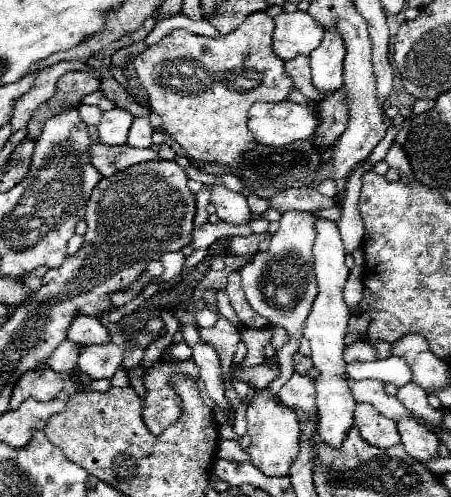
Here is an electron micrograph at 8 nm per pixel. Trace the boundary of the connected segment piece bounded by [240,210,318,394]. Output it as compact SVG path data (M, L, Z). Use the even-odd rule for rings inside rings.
M286 210L282 212L282 218L278 220L280 230L272 236L270 248L266 252L254 254L254 258L240 270L242 274L242 290L246 294L246 300L250 306L264 316L270 324L286 328L290 334L288 344L278 352L278 364L280 364L280 376L268 384L266 388L272 394L278 394L282 384L294 374L294 362L292 356L298 352L304 322L310 314L312 302L316 298L318 286L316 286L316 276L312 272L312 244L314 244L314 220L310 212L302 210Z

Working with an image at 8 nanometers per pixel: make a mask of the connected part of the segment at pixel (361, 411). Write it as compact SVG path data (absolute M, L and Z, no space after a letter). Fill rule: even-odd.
M356 404L354 420L368 444L388 448L400 442L396 424L392 424L392 420L384 420L384 416L380 416L372 404Z

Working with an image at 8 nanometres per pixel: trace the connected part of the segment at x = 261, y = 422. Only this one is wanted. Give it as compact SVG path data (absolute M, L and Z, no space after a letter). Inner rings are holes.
M258 390L252 398L248 410L246 410L246 422L248 422L248 456L250 462L262 470L266 476L288 476L288 470L292 462L298 456L300 450L300 424L290 408L286 408L278 396L270 396L266 390Z

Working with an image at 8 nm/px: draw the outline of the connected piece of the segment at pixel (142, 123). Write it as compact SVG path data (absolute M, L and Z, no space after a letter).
M134 118L126 144L132 148L148 148L152 144L152 132L154 128L150 126L148 118Z

